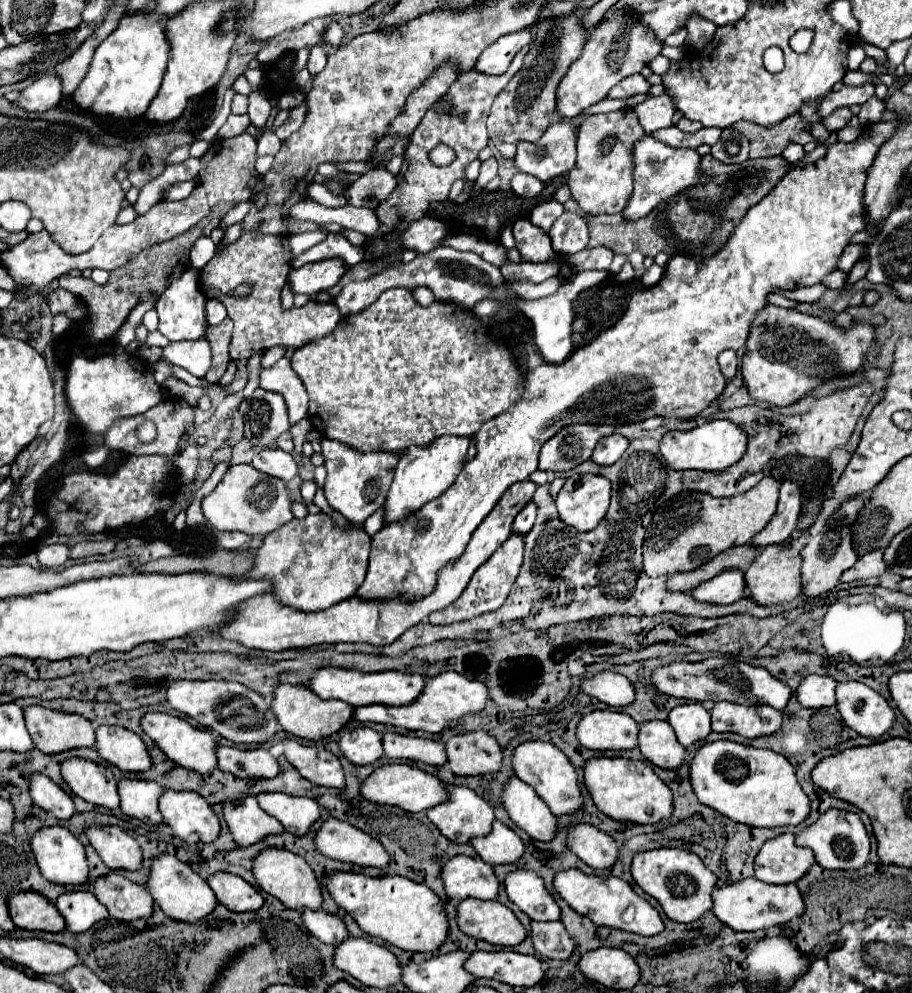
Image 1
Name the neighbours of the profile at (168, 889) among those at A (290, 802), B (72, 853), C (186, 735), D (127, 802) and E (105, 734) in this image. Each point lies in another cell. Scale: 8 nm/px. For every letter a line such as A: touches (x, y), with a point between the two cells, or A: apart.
A: apart
B: apart
C: apart
D: apart
E: apart

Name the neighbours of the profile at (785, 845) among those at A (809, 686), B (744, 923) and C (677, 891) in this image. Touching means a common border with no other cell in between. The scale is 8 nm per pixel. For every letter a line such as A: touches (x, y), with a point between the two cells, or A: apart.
A: apart
B: touches (774, 883)
C: apart

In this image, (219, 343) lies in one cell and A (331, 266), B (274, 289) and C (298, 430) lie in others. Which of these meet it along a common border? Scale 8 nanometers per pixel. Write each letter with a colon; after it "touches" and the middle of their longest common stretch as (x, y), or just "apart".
A: apart
B: touches (231, 336)
C: apart

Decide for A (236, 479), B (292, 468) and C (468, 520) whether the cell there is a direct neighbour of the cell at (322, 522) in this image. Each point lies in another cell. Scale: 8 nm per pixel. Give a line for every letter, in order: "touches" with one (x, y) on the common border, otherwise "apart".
A: touches (279, 527)
B: apart
C: touches (367, 566)

